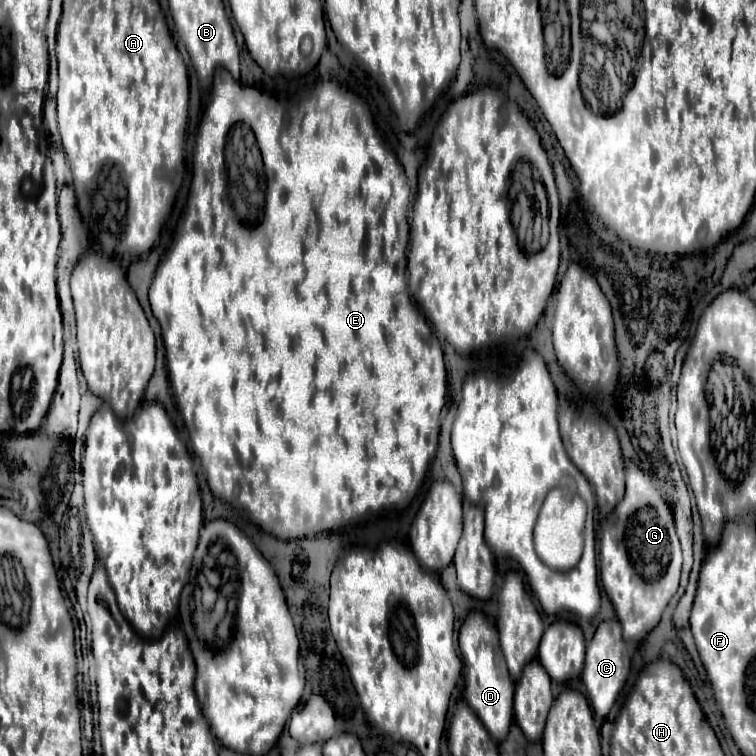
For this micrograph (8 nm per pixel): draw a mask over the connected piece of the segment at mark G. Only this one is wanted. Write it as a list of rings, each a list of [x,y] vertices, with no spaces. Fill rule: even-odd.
[[[631,464],[625,470],[625,498],[611,516],[603,520],[599,532],[601,582],[623,626],[623,640],[643,642],[659,624],[665,606],[677,592],[683,558],[667,502],[661,498],[651,478],[637,466]]]

